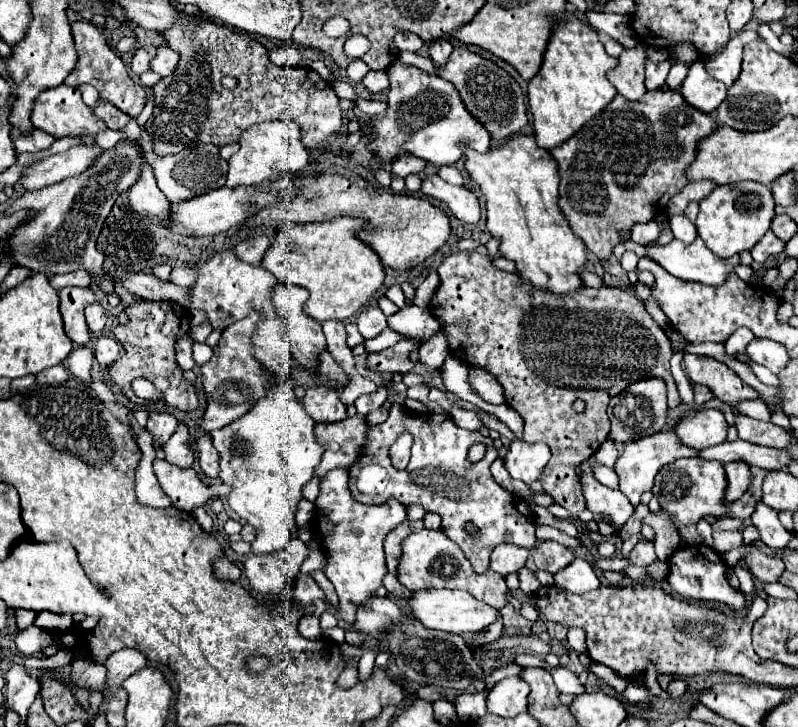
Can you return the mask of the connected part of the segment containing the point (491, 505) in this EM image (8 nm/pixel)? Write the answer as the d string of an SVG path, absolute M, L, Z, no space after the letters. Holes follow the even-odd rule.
M392 404L390 416L384 424L370 426L366 432L366 444L354 462L350 472L350 492L362 504L382 504L390 498L400 500L404 506L420 504L428 512L436 512L442 518L442 532L452 538L472 568L484 574L490 566L490 554L498 544L516 544L532 550L538 542L536 522L530 506L504 490L490 474L490 464L498 458L498 450L480 432L464 430L454 424L448 414L414 414L406 412L406 406ZM408 430L414 438L412 458L408 468L396 470L390 462L390 446L396 438ZM488 442L488 450L480 462L468 460L470 446ZM472 522L478 528L478 536L472 538L464 532L464 524Z

